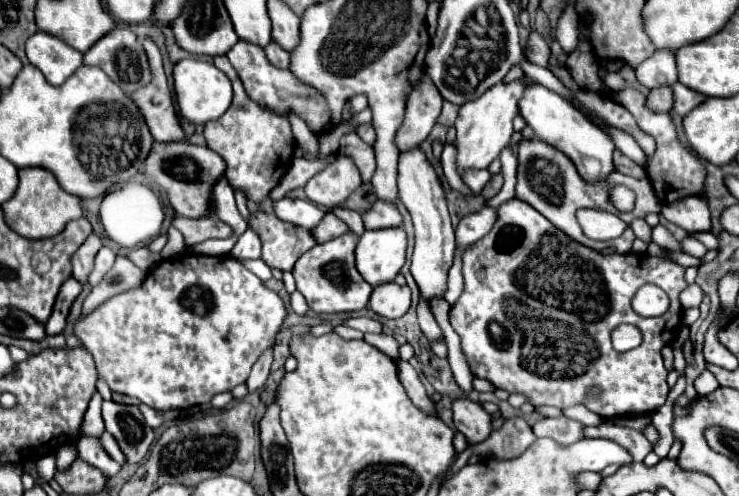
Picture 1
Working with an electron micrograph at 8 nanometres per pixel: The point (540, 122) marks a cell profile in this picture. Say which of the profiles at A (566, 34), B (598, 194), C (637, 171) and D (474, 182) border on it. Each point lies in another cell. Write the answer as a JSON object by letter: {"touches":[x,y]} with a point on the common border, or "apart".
{"A":"apart","B":{"touches":[572,161]},"C":{"touches":[612,158]},"D":"apart"}

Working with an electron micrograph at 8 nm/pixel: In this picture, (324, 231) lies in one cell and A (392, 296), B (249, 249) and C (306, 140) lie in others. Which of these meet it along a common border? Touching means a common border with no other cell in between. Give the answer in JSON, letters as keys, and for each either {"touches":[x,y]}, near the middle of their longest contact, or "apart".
{"A":"apart","B":"apart","C":"apart"}

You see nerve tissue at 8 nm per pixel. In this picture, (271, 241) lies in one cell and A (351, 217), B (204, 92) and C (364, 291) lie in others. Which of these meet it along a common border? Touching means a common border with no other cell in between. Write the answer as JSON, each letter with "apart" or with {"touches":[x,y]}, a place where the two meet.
{"A":"apart","B":"apart","C":{"touches":[301,255]}}

